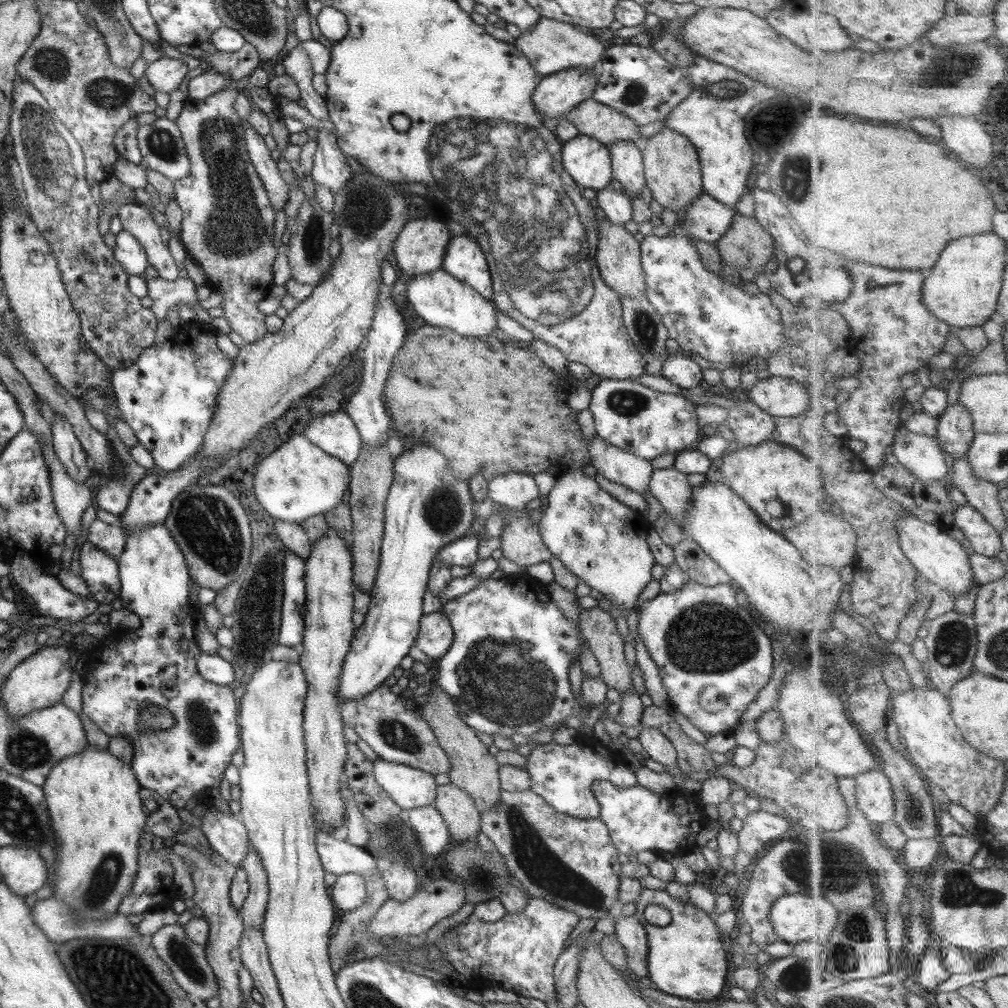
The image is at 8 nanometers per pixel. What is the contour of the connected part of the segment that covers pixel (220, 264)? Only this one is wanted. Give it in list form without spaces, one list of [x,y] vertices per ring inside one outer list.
[[[233,83],[211,96],[206,96],[202,101],[185,100],[174,122],[186,148],[190,165],[187,176],[174,183],[172,192],[182,212],[180,243],[184,252],[203,270],[206,286],[213,292],[221,292],[223,318],[227,320],[231,331],[249,344],[268,333],[265,329],[265,315],[259,312],[257,303],[275,292],[271,265],[277,248],[272,245],[275,210],[271,208],[263,183],[248,159],[241,117],[233,108],[240,91],[240,85]]]

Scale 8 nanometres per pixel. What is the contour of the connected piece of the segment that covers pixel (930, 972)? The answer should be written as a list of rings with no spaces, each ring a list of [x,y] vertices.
[[[936,945],[927,947],[924,952],[924,957],[914,978],[927,994],[934,995],[938,991],[939,985],[952,975],[949,970],[945,970],[943,957],[944,955],[940,953],[939,947]]]

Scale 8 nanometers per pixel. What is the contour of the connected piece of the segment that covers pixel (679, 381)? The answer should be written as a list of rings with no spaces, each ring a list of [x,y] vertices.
[[[685,353],[669,355],[661,366],[663,378],[680,389],[685,388],[691,391],[695,391],[701,382],[701,371],[699,366],[690,360]]]

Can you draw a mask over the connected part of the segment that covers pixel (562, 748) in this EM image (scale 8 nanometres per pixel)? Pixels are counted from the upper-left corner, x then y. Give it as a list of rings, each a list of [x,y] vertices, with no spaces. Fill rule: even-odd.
[[[551,740],[531,749],[525,760],[524,770],[531,779],[531,792],[537,794],[555,812],[577,820],[599,818],[599,804],[591,791],[591,784],[595,780],[605,780],[617,789],[629,789],[636,785],[634,762],[630,759],[619,762],[620,756],[611,752],[608,747],[603,748],[601,742],[595,746],[582,746],[576,741],[570,745],[559,745]]]

